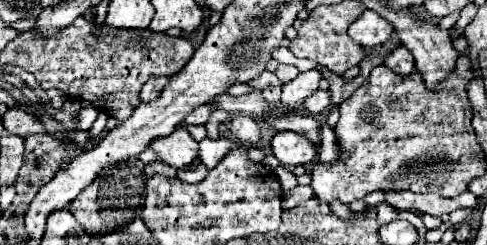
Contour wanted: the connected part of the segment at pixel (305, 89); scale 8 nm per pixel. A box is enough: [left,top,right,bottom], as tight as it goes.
[281,70,321,106]

